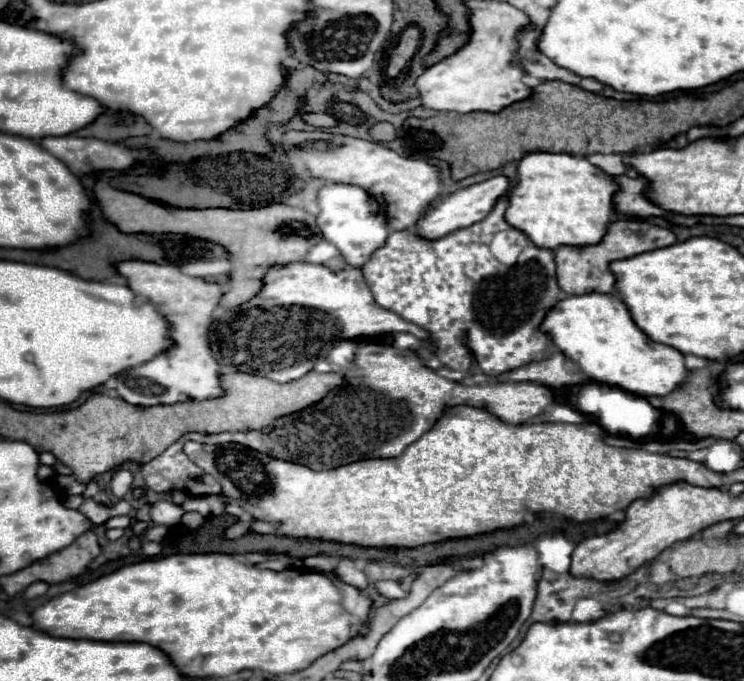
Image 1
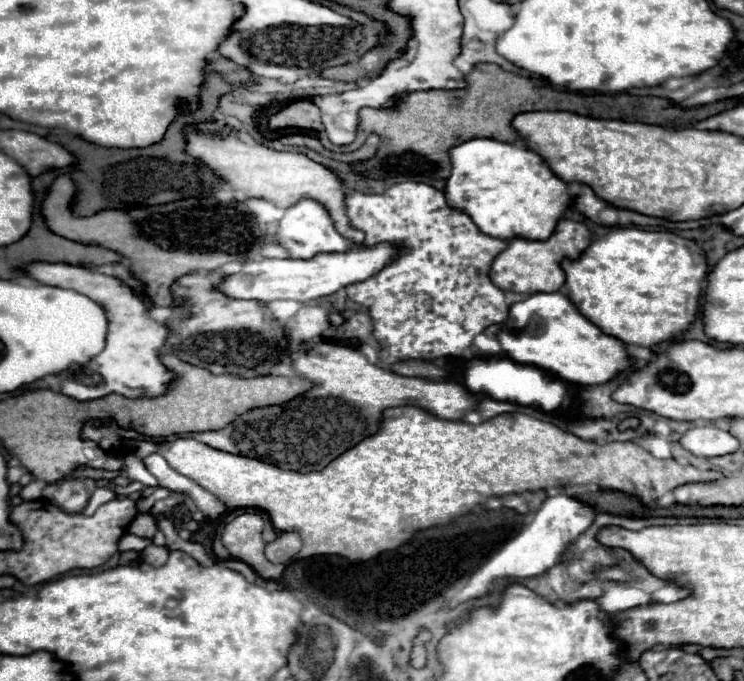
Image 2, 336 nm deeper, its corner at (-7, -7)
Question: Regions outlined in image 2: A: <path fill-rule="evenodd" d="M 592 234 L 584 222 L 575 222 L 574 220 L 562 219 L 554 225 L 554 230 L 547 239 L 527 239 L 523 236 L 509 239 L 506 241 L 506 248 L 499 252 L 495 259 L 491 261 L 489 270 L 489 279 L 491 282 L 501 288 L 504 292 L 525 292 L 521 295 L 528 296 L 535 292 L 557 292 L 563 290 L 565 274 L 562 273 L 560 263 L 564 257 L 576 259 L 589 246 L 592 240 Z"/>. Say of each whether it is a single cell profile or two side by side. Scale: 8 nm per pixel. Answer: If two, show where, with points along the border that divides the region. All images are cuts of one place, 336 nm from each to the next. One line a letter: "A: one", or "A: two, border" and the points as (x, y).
A: one

